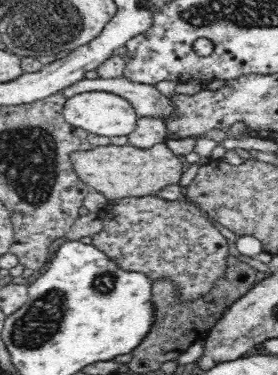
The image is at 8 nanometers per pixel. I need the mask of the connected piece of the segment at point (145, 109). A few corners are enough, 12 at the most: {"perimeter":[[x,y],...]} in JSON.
{"perimeter":[[82,78],[58,90],[70,98],[111,92],[132,104],[139,117],[174,112],[154,85],[120,78]]}

